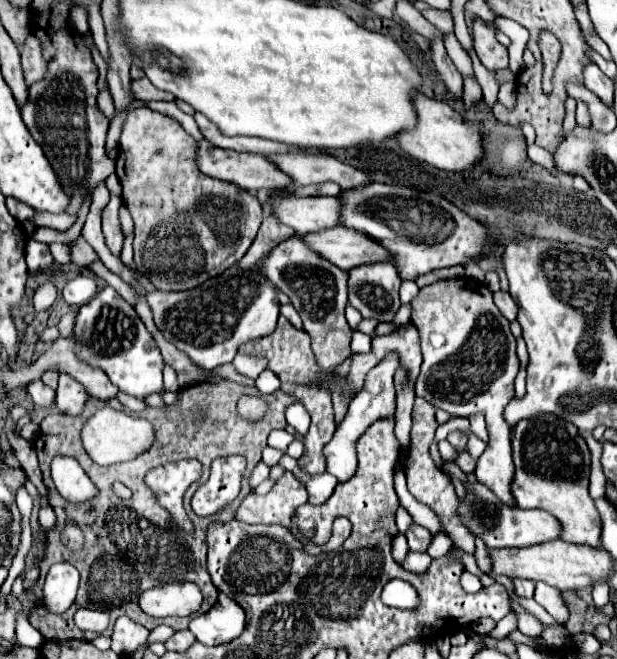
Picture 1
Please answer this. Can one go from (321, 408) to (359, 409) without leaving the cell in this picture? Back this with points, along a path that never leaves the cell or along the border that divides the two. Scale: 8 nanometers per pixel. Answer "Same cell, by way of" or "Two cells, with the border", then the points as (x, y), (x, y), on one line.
Two cells, with the border (326, 464), (323, 449), (334, 437), (337, 425)

